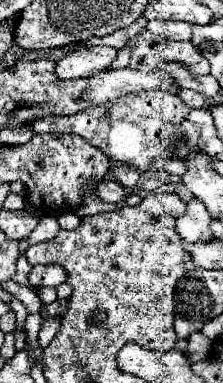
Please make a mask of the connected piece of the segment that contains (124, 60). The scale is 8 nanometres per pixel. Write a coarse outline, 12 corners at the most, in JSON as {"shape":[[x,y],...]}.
{"shape":[[133,46],[119,48],[111,70],[129,66]]}

